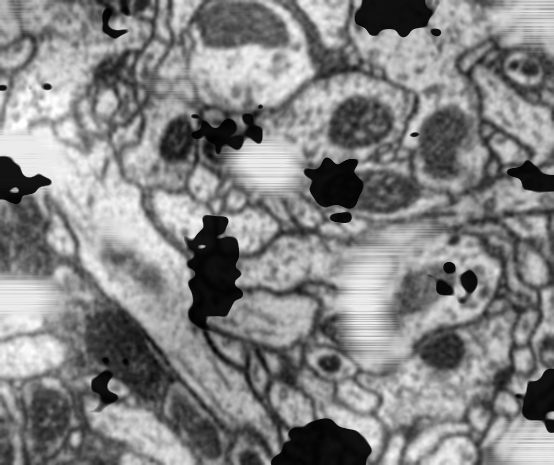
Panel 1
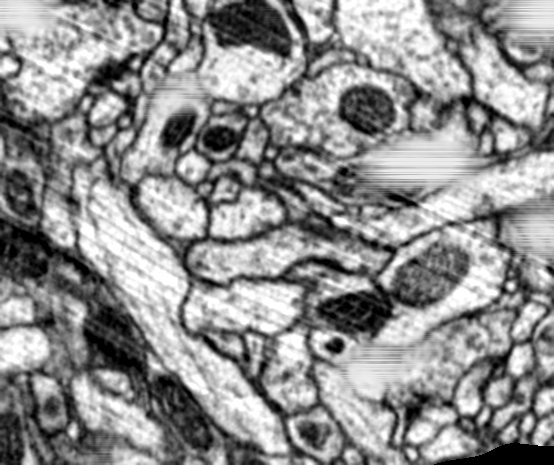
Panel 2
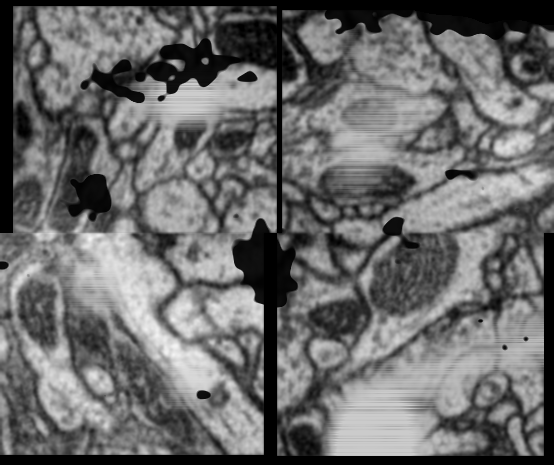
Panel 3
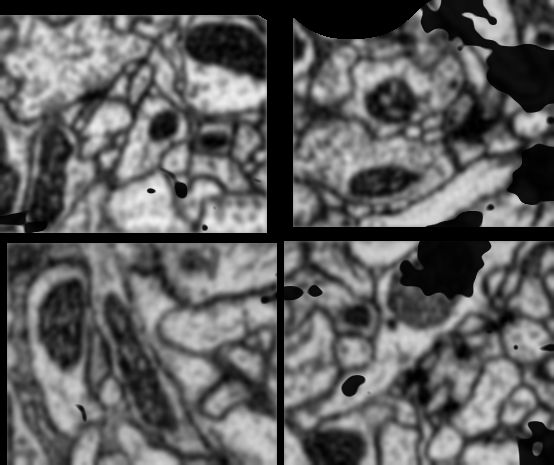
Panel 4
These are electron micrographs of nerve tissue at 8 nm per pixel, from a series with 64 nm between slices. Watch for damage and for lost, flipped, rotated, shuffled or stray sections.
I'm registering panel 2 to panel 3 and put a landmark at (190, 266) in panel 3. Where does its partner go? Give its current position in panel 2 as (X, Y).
(198, 267)

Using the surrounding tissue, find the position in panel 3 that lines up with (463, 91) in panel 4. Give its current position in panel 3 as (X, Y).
(446, 112)

